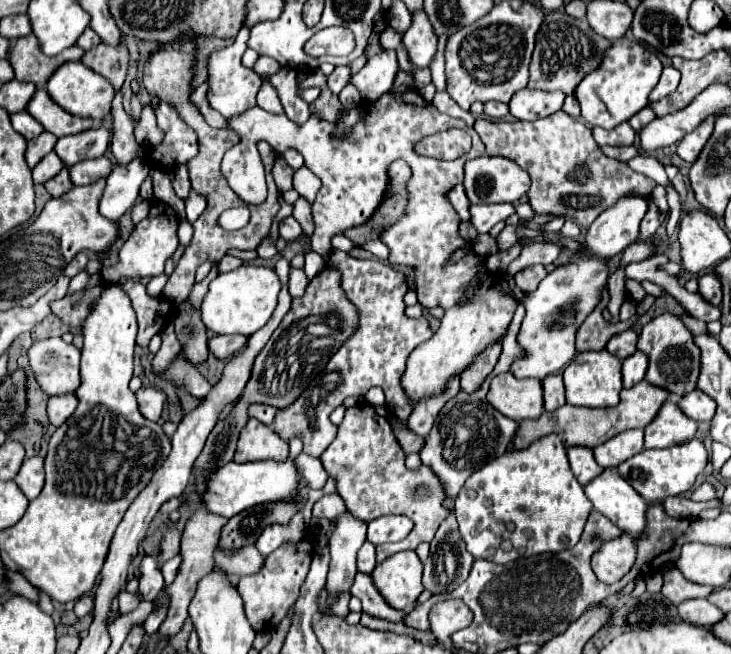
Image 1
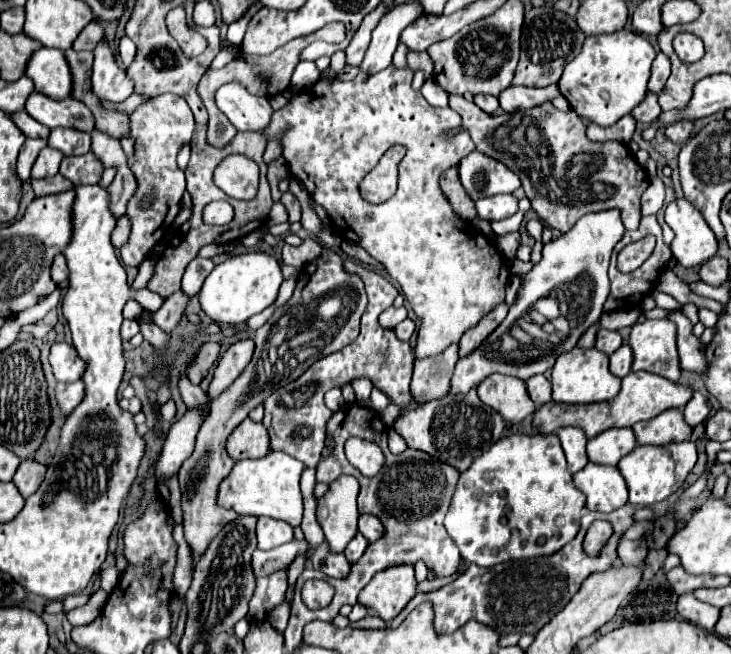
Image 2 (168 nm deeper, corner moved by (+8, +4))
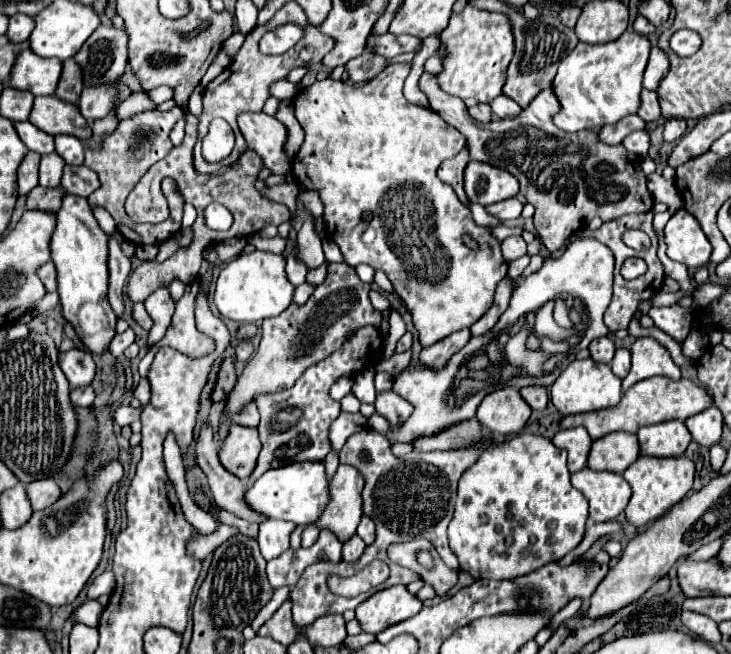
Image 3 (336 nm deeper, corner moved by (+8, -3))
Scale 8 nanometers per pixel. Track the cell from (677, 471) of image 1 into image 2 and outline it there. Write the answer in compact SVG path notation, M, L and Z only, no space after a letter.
M692 442L666 444L666 446L636 446L636 450L618 462L618 468L628 484L630 502L638 506L652 506L676 494L686 476L696 464L696 446Z

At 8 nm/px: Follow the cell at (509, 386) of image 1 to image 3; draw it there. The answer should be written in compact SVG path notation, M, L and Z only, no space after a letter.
M504 387L488 393L478 407L478 421L496 435L514 435L520 433L530 417L526 401L520 397L520 391L514 387Z

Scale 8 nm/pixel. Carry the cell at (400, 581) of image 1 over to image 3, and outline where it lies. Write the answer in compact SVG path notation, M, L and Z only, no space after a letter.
M394 585L368 597L356 607L356 619L366 633L380 633L422 609L422 601L408 593L406 585Z

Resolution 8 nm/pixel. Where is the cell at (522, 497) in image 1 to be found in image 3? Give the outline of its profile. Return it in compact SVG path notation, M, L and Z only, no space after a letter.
M522 433L486 449L460 477L454 517L448 525L448 541L460 561L460 569L468 571L474 579L512 579L536 571L550 561L560 561L582 541L586 517L588 501L570 483L566 451L554 447L546 437Z

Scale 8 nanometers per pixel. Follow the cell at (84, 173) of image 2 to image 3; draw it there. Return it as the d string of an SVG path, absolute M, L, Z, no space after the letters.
M66 165L60 185L66 189L66 193L88 197L94 189L100 187L100 181L98 175L86 165L78 165L78 167Z

